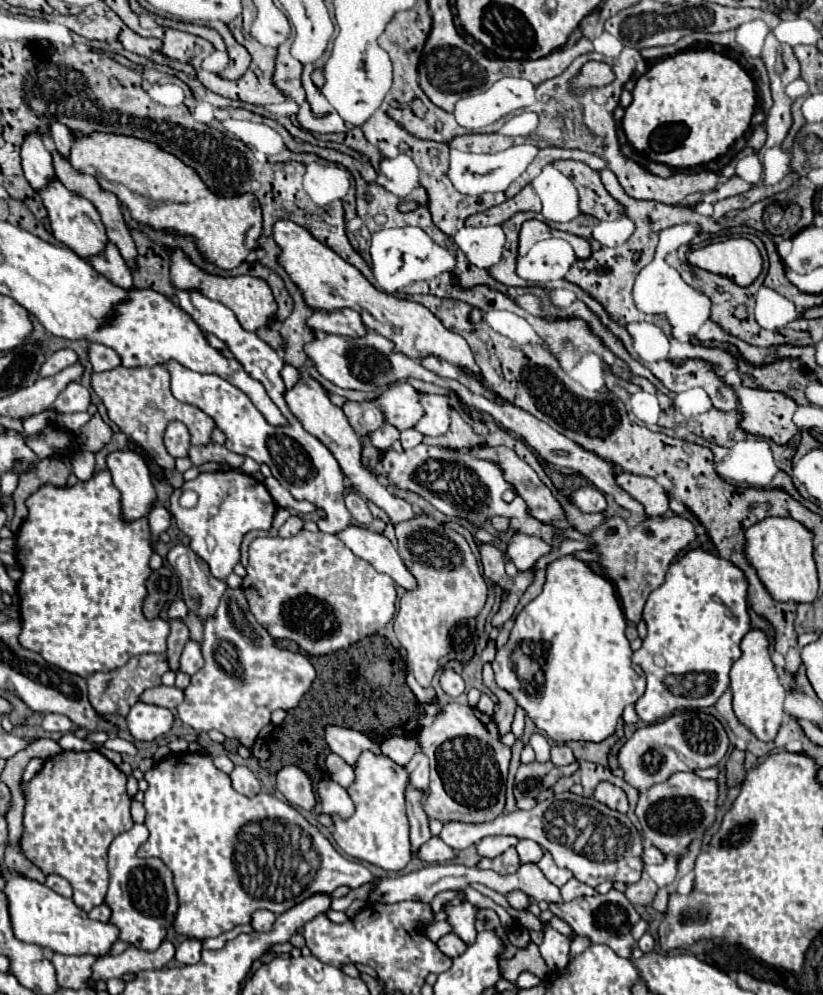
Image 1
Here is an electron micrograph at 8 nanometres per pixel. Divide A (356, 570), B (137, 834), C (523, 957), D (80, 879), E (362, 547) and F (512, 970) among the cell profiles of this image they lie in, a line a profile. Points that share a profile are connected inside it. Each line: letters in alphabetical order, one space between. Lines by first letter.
A
B
C F
D
E

